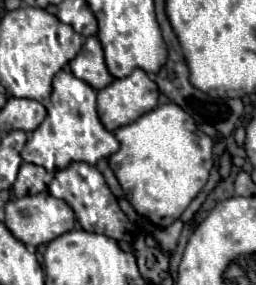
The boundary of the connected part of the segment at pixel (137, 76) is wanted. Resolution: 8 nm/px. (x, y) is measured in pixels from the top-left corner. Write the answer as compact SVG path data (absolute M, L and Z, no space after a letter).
M134 69L124 79L114 79L98 91L98 115L108 131L134 123L158 105L158 87L142 71Z

